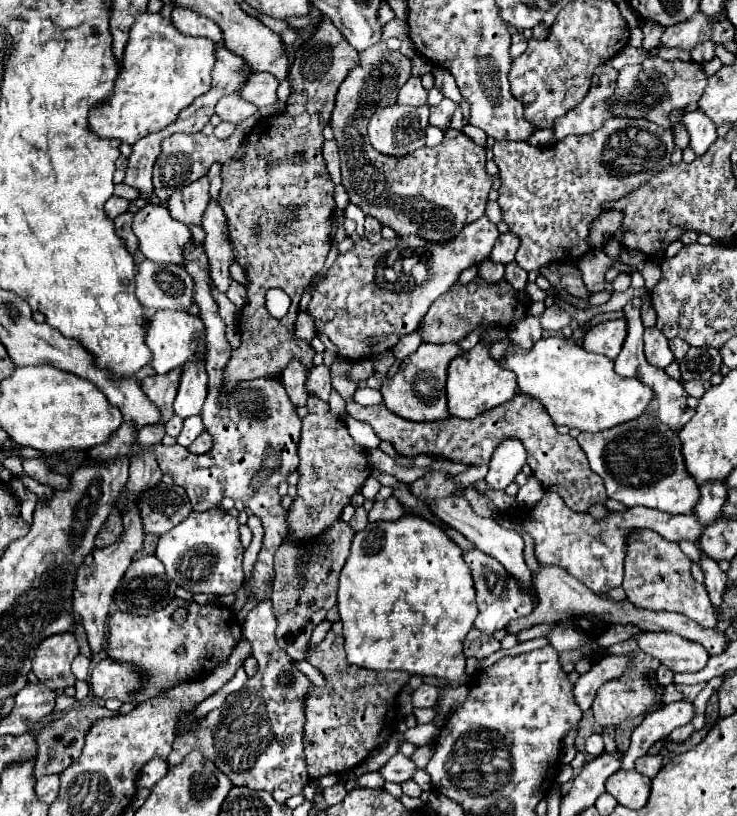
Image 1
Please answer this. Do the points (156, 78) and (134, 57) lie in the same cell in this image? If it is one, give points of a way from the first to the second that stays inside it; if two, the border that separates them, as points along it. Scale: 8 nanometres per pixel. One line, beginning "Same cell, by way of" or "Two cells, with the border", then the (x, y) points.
Same cell, by way of (146, 67)

